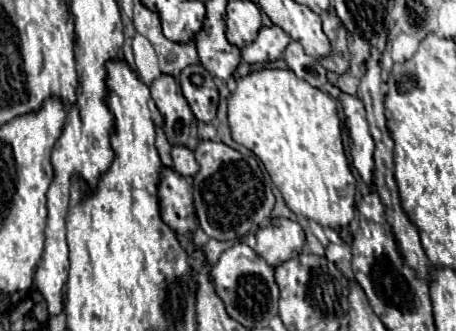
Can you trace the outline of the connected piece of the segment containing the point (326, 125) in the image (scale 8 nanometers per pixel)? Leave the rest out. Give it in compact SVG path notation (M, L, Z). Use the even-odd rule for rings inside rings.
M261 69L261 71L255 71L243 79L237 79L237 89L235 93L229 97L229 125L231 125L231 135L237 143L245 145L247 149L251 149L265 165L267 173L271 175L275 187L281 191L287 207L297 213L297 215L303 215L323 227L331 227L331 229L337 229L337 227L347 227L353 217L355 217L355 177L349 169L349 163L347 163L347 157L345 157L345 151L343 151L343 143L341 139L341 120L337 113L337 107L335 107L335 101L331 99L331 95L311 87L309 83L297 79L297 75L293 75L293 71L289 69Z

